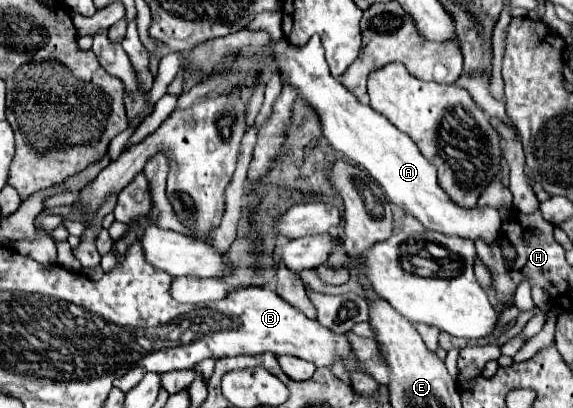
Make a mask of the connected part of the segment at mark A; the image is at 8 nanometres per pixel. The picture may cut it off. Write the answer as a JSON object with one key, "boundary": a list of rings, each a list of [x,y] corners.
{"boundary":[[[314,34],[302,48],[294,48],[286,38],[272,44],[274,62],[282,74],[282,80],[298,88],[300,96],[318,112],[324,136],[342,156],[354,160],[364,168],[382,188],[392,204],[404,214],[416,218],[424,228],[440,232],[444,236],[468,238],[472,242],[484,240],[494,244],[500,238],[500,216],[496,208],[472,208],[466,210],[456,202],[448,200],[448,194],[440,188],[436,178],[436,166],[432,166],[416,148],[416,144],[392,126],[380,112],[364,106],[350,94],[336,78],[332,78],[324,60],[324,48],[320,38]]]}

